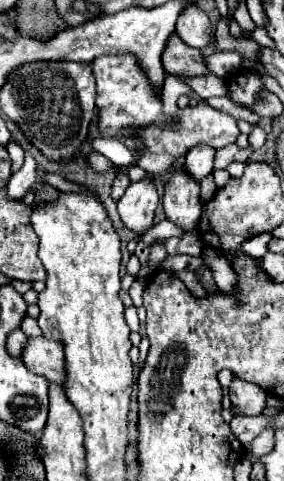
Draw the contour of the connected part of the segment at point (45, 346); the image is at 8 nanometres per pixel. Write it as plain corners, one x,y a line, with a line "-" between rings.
44,336
30,338
28,346
24,348
22,362
30,372
44,376
48,382
64,382
64,348
60,342
48,340

